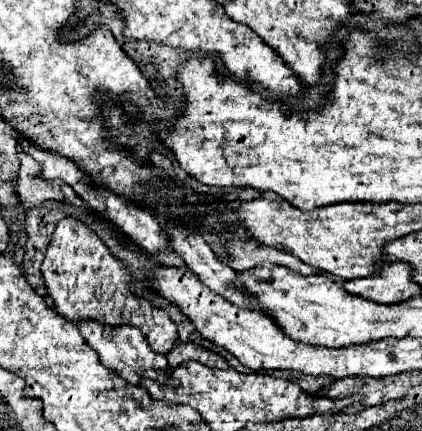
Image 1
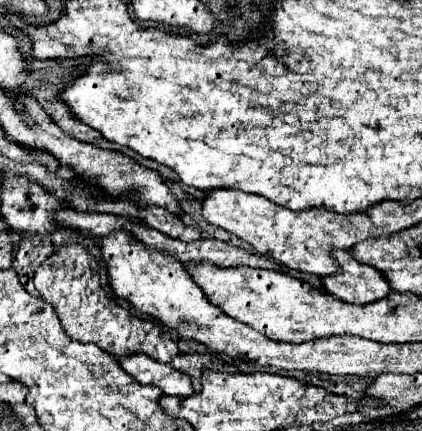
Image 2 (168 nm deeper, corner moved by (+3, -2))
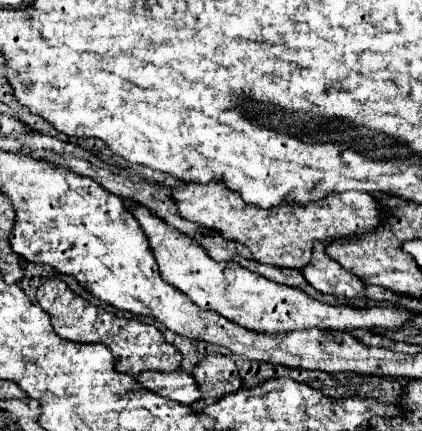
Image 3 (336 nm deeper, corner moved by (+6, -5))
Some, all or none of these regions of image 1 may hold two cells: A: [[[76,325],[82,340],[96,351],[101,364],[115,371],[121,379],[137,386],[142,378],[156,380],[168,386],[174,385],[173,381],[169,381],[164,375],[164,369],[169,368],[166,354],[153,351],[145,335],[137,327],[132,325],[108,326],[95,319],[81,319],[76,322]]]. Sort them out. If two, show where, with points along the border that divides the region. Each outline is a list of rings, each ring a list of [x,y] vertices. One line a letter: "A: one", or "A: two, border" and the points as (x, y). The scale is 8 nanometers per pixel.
A: one

